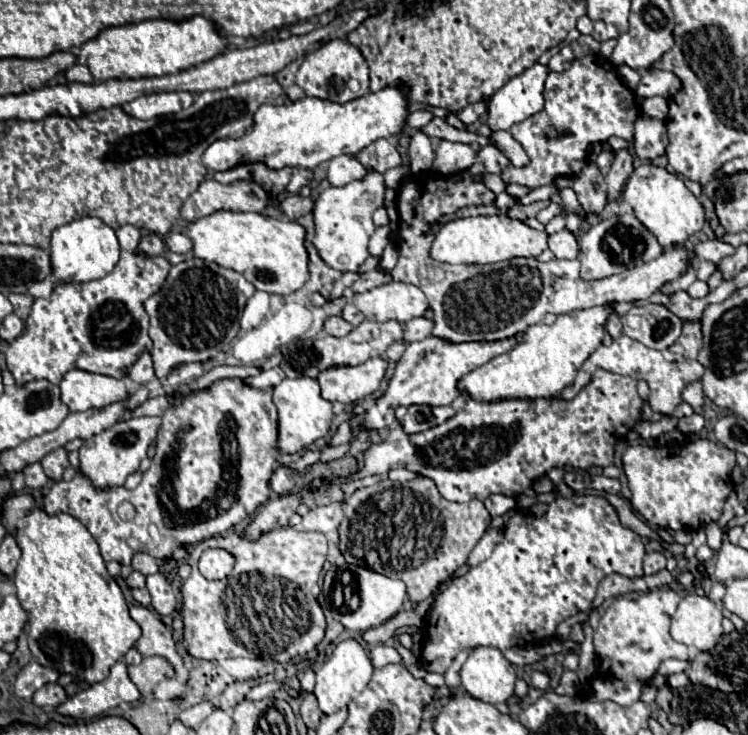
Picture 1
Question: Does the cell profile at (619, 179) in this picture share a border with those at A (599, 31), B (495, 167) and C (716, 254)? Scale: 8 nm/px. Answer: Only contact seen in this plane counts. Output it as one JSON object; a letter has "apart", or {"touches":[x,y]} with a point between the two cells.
{"A":"apart","B":"apart","C":"apart"}

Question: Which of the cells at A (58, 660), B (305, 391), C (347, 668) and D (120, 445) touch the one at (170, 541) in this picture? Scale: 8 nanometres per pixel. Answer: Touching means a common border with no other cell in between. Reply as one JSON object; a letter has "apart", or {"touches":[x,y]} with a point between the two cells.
{"A":{"touches":[81,524]},"B":{"touches":[276,421]},"C":"apart","D":{"touches":[95,485]}}

